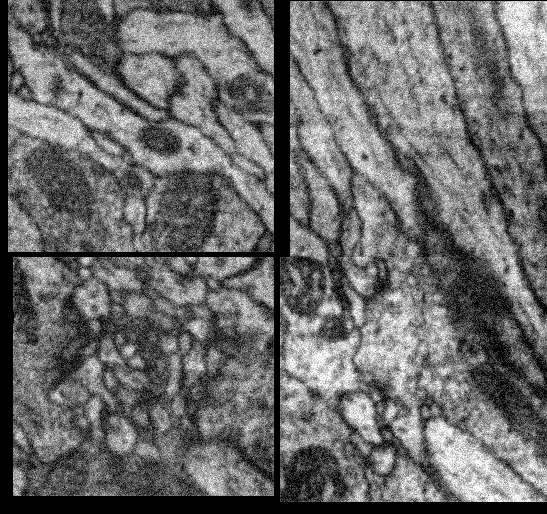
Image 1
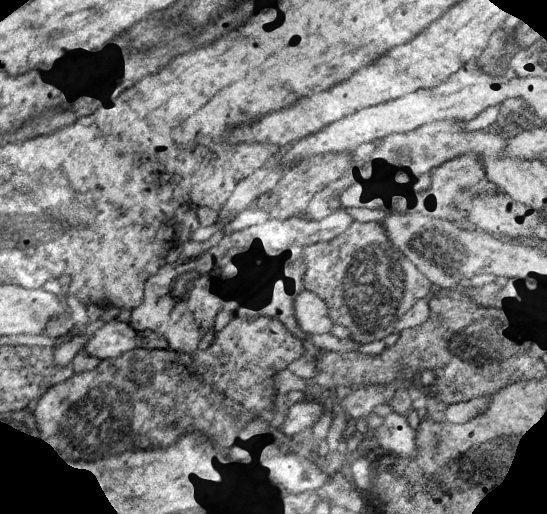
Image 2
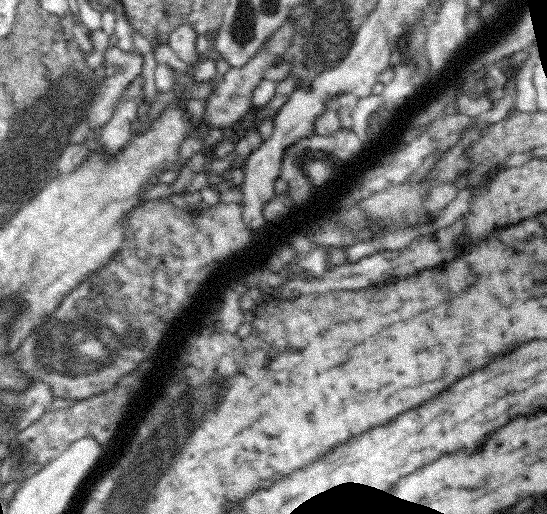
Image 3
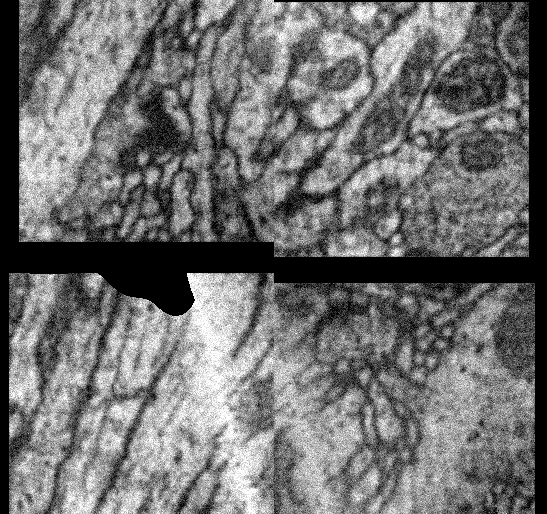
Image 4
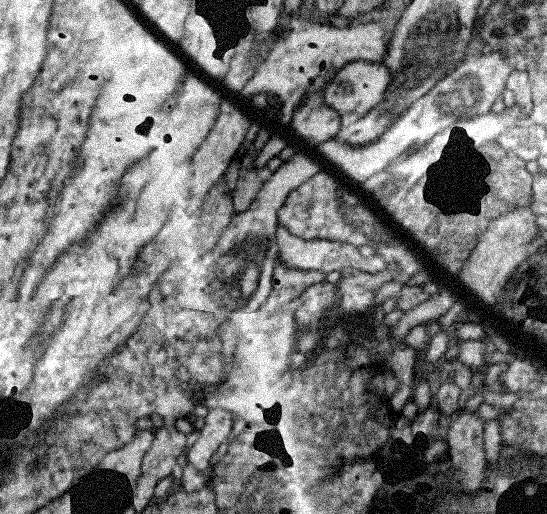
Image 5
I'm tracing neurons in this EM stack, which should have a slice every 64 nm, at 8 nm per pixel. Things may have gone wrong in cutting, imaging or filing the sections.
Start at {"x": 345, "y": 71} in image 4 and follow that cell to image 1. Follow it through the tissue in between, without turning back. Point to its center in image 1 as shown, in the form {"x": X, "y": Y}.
{"x": 149, "y": 77}

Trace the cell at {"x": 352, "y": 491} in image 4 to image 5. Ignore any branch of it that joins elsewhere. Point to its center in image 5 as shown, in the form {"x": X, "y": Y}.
{"x": 426, "y": 422}

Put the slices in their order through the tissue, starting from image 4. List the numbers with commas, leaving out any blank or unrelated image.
4, 5, 1, 2, 3

